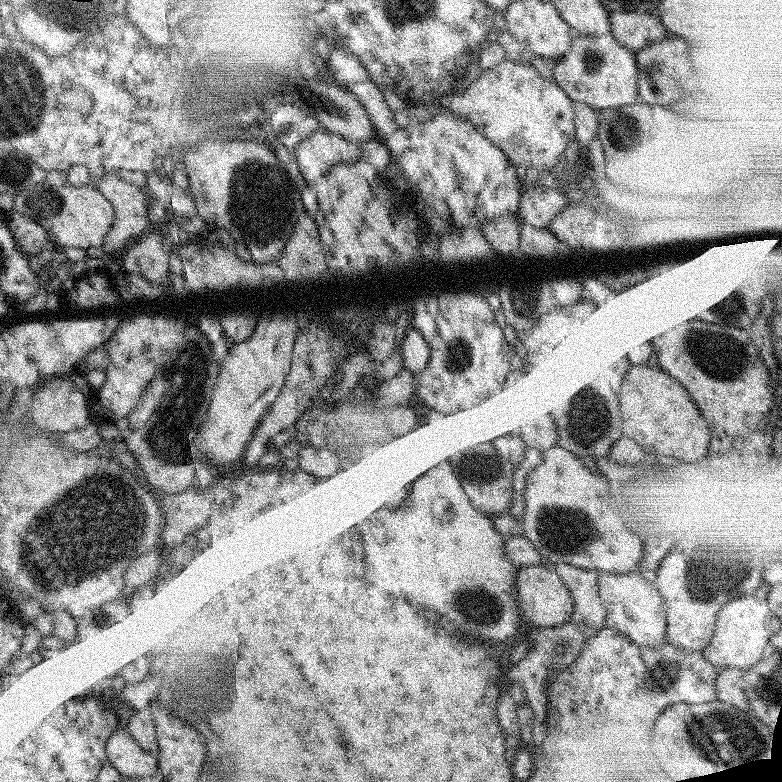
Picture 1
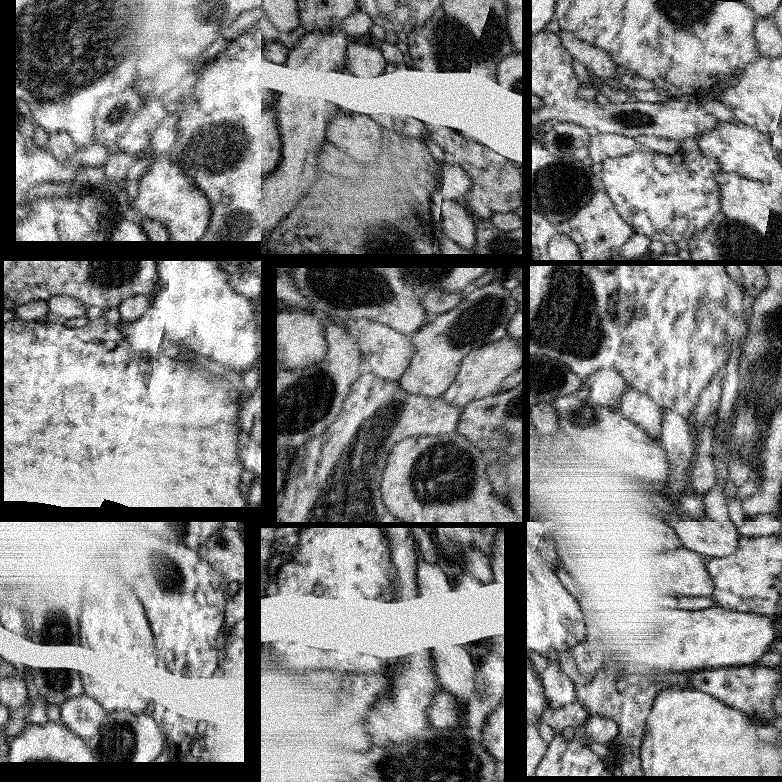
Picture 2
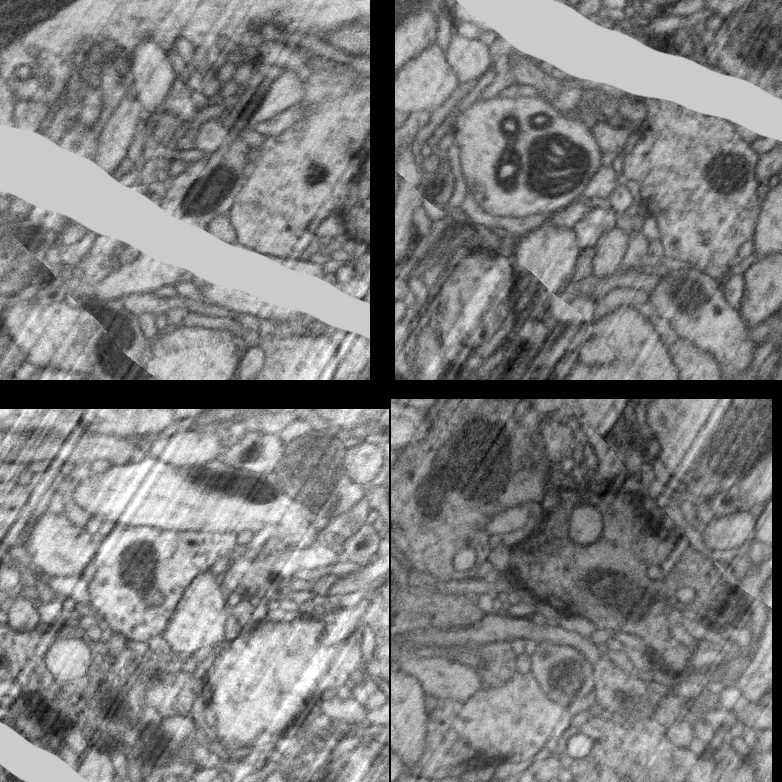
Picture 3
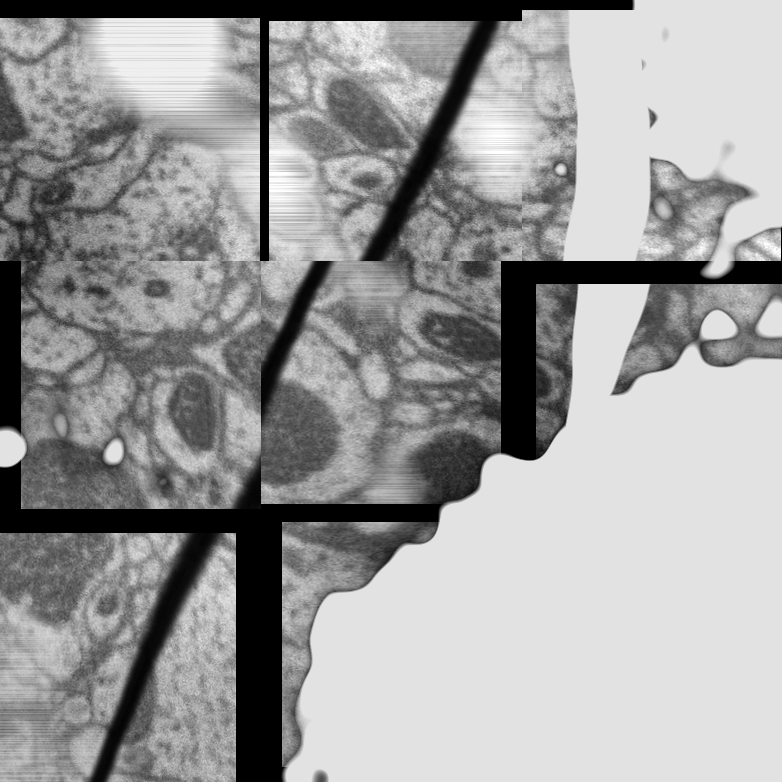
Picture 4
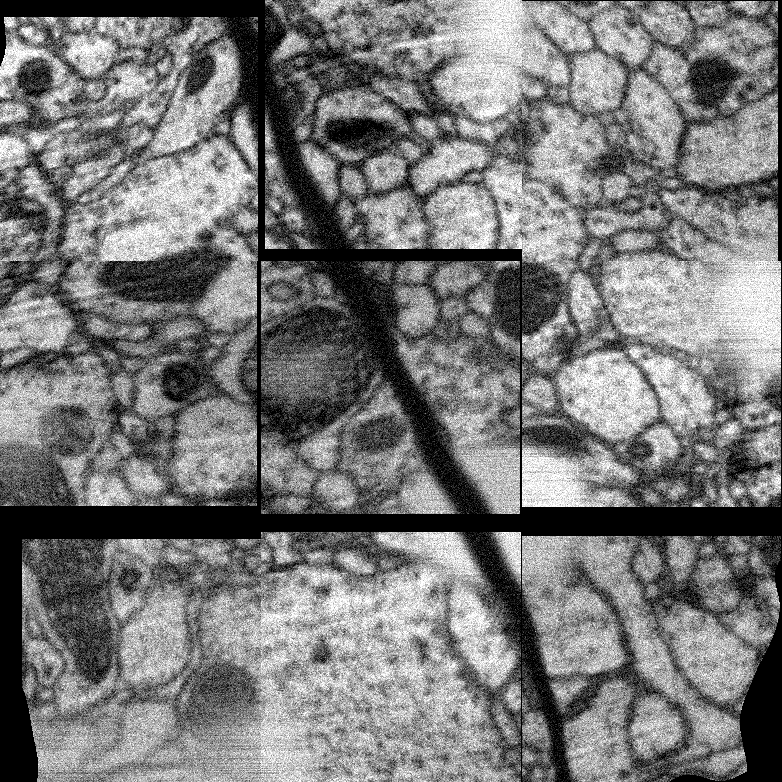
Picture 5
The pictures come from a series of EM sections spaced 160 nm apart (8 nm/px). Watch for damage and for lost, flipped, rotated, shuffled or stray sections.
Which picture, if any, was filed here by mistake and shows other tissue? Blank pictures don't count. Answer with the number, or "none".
3

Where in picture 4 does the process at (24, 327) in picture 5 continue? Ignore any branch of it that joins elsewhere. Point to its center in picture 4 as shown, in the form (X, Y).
(46, 345)

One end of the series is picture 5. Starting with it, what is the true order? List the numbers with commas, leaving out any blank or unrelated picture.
5, 4, 2, 1

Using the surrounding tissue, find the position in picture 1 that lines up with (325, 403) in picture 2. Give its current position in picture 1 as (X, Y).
(571, 657)

